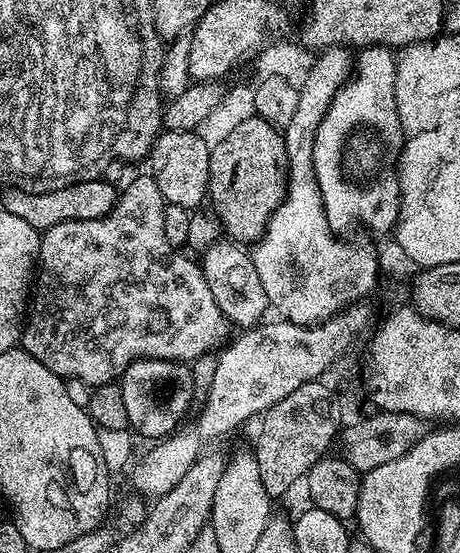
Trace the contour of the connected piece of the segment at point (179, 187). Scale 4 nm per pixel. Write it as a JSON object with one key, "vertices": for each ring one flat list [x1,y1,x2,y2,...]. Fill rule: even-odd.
{"vertices":[[162,131,154,138,154,146,148,154,150,161,149,176,153,177,156,187,160,187,160,195,167,206,183,211,194,211,201,201,205,202,210,188,210,151,198,131]]}

